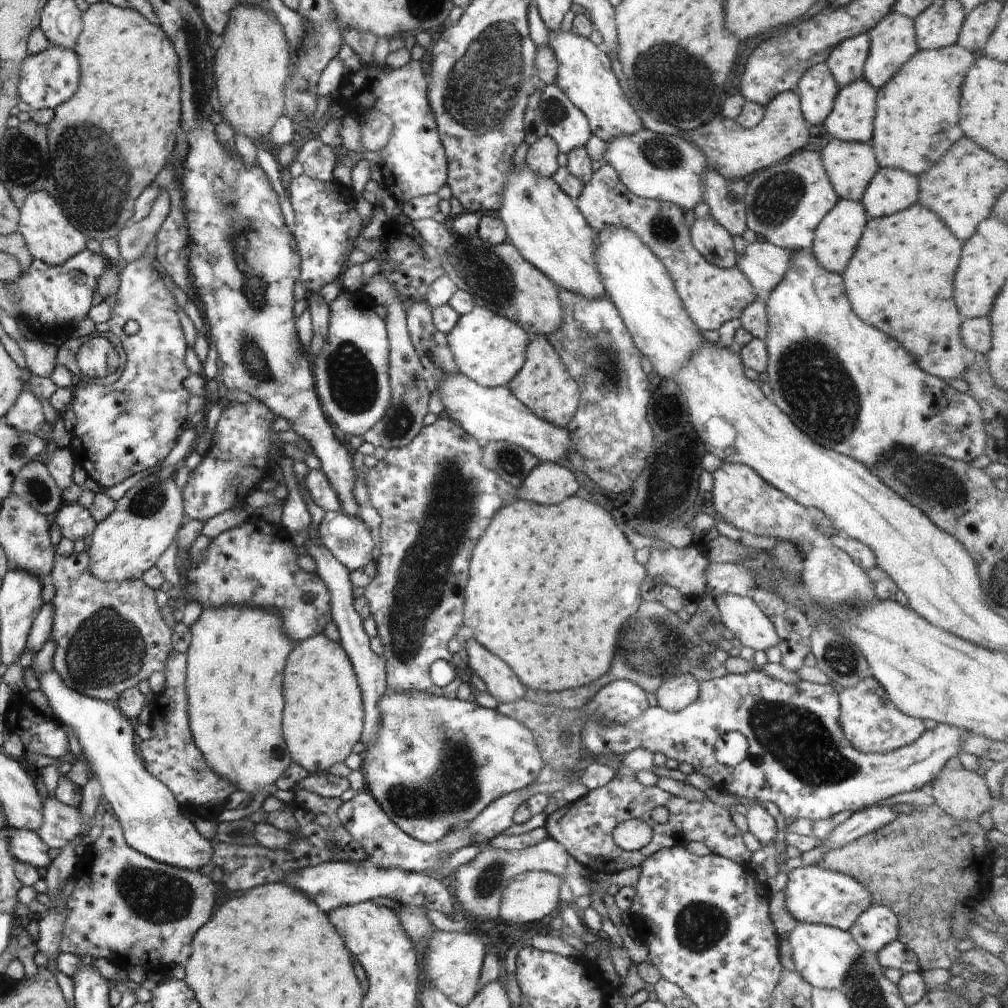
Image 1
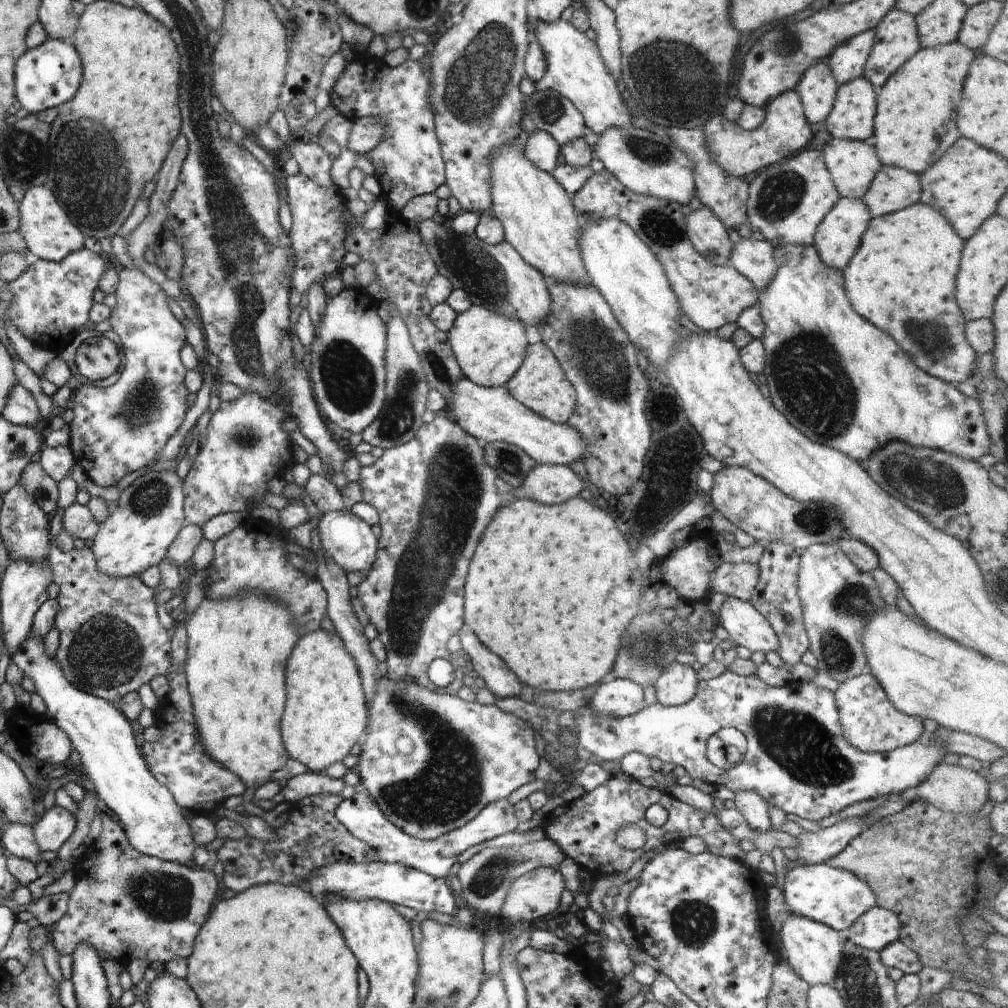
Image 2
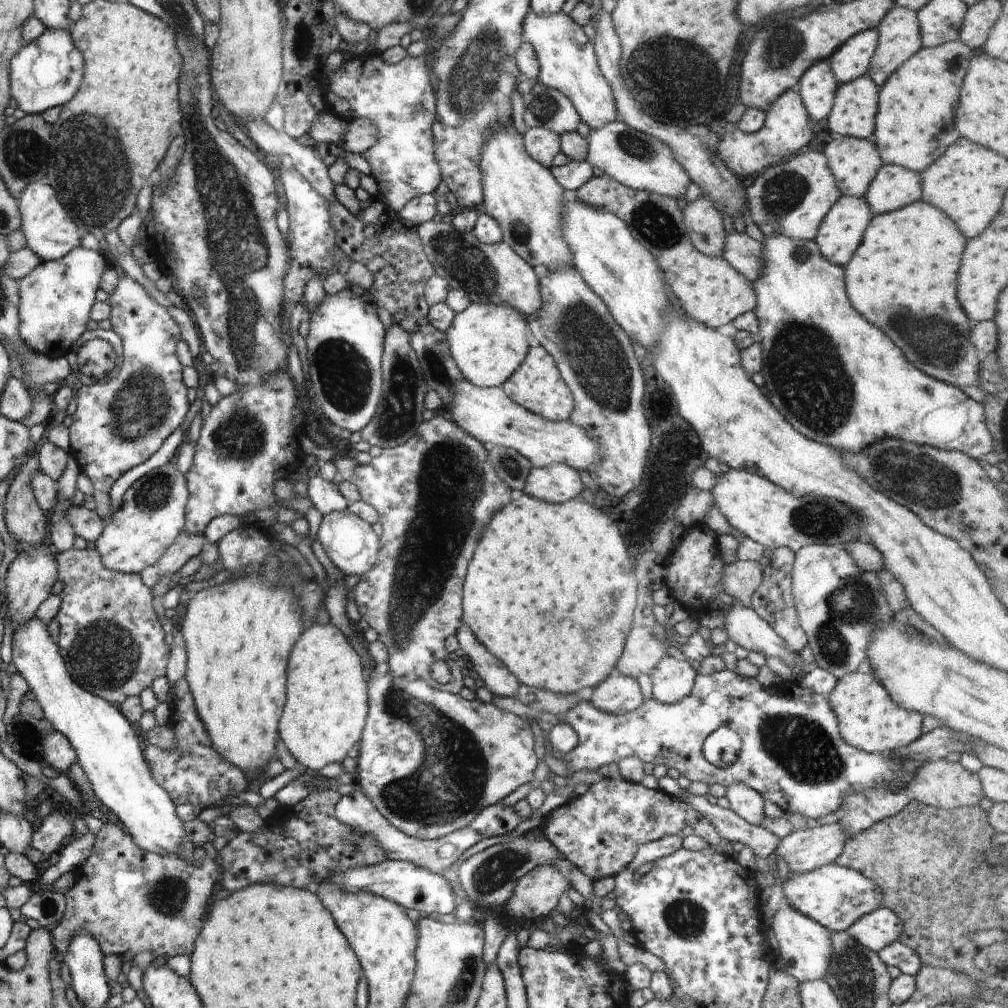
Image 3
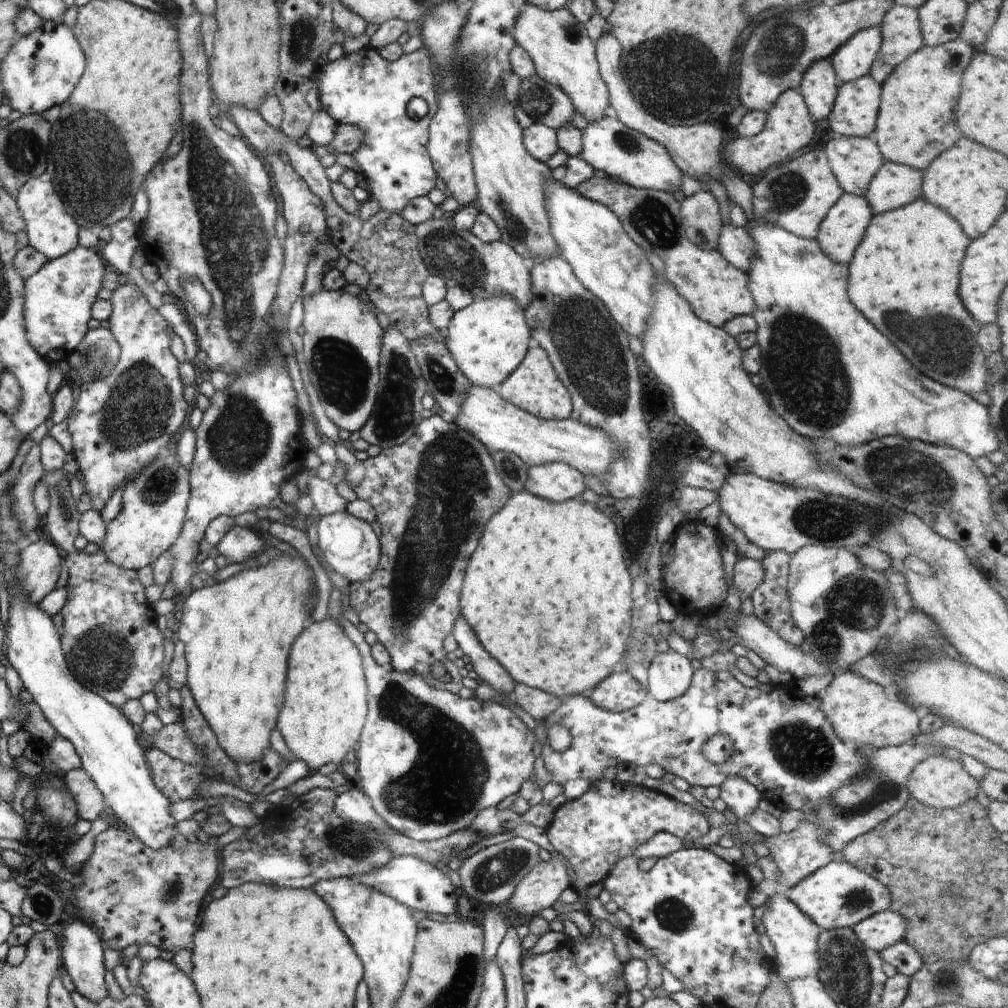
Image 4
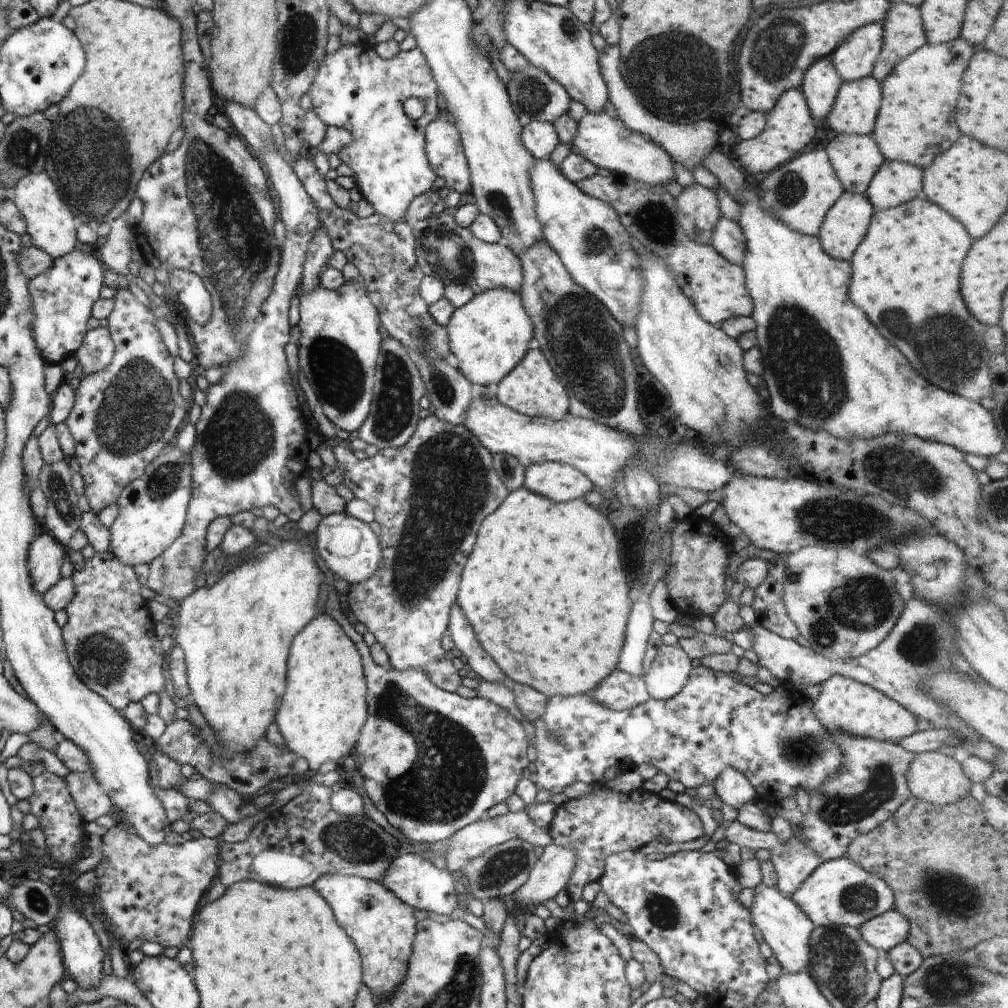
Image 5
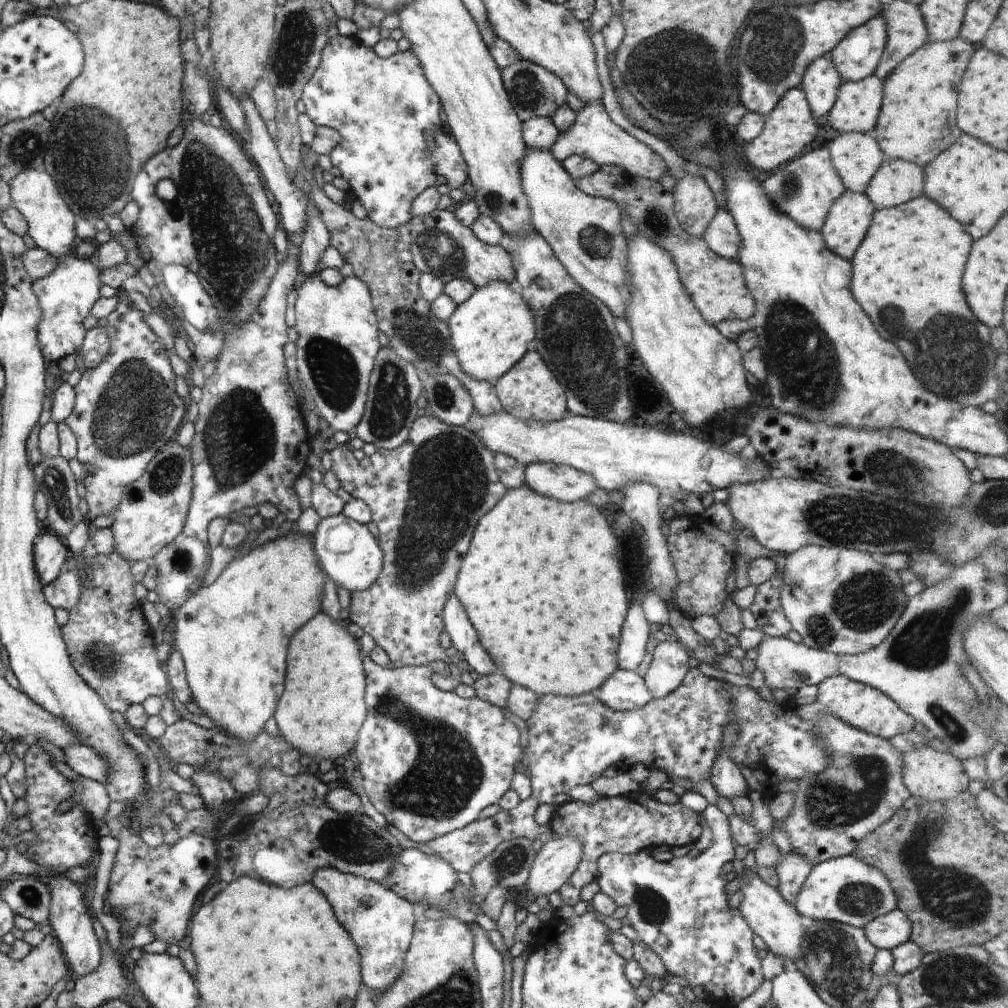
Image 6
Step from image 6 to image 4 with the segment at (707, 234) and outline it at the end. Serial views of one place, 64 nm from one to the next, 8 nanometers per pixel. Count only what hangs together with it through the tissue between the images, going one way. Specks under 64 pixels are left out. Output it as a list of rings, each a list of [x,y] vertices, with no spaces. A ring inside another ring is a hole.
[[[730,223],[722,224],[716,249],[729,264],[748,273],[754,255],[754,242],[744,228],[737,228]]]

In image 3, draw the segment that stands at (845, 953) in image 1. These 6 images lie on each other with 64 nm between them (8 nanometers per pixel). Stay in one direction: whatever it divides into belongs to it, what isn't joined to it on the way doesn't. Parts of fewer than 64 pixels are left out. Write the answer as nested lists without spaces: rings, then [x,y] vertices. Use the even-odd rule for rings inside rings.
[[[784,902],[780,905],[781,907],[770,919],[768,929],[773,931],[772,934],[778,942],[779,954],[786,966],[784,972],[798,982],[824,980],[828,973],[830,958],[832,958],[832,940],[830,940],[832,934],[824,926],[792,908],[789,903]]]

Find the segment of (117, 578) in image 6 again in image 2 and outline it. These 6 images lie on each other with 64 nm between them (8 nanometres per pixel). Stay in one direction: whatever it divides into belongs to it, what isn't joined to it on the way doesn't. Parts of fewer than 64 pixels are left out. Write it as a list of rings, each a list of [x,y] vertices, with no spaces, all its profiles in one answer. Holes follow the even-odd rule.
[[[51,543],[48,548],[48,561],[52,570],[52,581],[60,588],[60,594],[55,599],[59,603],[55,627],[60,632],[60,646],[55,656],[67,678],[80,691],[102,698],[105,702],[116,702],[118,705],[127,694],[137,693],[154,677],[167,677],[172,661],[171,640],[157,616],[155,588],[146,586],[140,577],[104,574],[100,571],[99,562],[91,548],[62,551]]]

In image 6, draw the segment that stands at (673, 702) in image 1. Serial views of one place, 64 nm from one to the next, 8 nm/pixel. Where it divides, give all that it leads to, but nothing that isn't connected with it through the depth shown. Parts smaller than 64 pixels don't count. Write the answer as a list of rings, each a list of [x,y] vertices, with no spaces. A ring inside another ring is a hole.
[[[675,639],[660,642],[643,680],[653,698],[664,698],[684,681],[689,670],[689,653]]]

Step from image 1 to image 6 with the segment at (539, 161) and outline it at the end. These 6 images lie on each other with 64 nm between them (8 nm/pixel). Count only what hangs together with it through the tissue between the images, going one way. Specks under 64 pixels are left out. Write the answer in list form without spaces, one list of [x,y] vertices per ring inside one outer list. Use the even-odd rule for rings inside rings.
[[[532,116],[522,122],[523,140],[527,148],[551,150],[559,131],[551,118]]]

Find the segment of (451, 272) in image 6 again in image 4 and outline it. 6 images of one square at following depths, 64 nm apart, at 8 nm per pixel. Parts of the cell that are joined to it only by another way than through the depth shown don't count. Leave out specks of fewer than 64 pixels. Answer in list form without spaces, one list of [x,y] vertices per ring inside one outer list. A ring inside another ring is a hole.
[[[450,215],[430,218],[415,226],[419,238],[420,258],[430,274],[438,275],[446,287],[461,287],[471,291],[474,299],[494,298],[496,294],[508,294],[522,310],[532,302],[532,283],[529,264],[501,241],[482,242],[471,231],[458,229]]]

